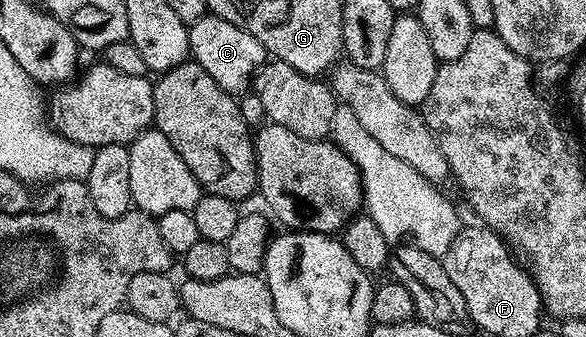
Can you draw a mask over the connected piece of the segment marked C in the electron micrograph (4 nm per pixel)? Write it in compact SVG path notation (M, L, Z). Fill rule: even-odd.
M202 16L197 23L190 25L189 46L191 56L205 66L205 71L213 77L213 82L221 86L221 90L232 94L243 94L252 87L255 72L268 59L268 52L241 26L233 26L233 22L225 22L220 16Z

